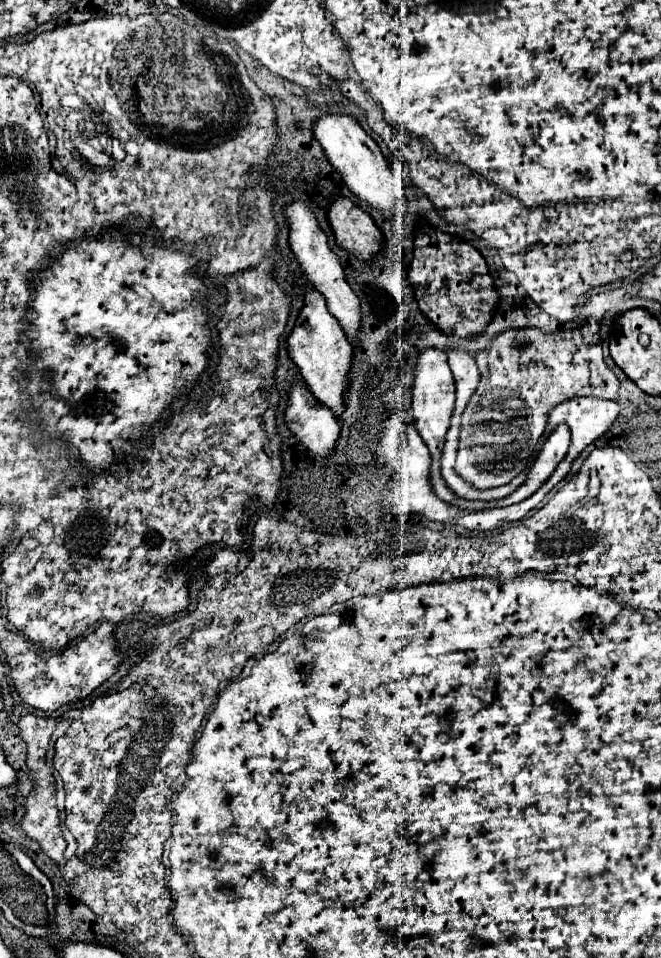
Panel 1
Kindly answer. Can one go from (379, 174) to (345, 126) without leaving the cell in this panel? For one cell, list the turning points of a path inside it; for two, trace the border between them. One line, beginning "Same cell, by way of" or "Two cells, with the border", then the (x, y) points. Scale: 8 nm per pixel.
Same cell, by way of (376, 173), (355, 139)

